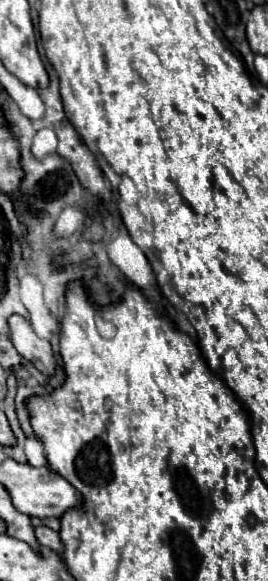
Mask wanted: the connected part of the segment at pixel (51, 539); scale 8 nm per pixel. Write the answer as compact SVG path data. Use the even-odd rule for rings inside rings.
M40 525L40 527L36 527L36 529L34 529L34 533L36 533L36 539L38 539L38 543L40 543L42 547L52 549L52 551L58 551L58 553L62 551L60 537L58 537L58 533L56 533L56 531L52 531L50 527Z

